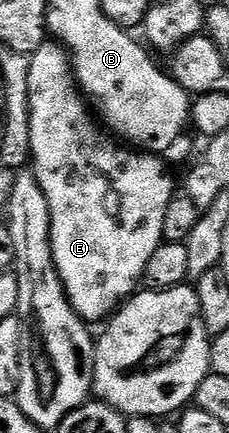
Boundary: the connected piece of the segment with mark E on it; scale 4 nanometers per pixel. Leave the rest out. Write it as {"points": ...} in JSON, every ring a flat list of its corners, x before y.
{"points":[[47,40,44,46,38,46,36,45,34,47,34,50,36,48,35,55,33,50,29,58,29,100,31,101,31,119,29,120,29,128,31,129,31,157,29,159,29,166,34,173,37,184,41,184,41,192,45,194,45,200,48,201,53,260,55,261,57,272,61,276,61,284,67,293,67,299,71,301,71,307,79,313,79,317,84,322,94,324,94,322,100,321,99,323,102,323,104,320,110,319,111,315,132,294,140,289,141,279,145,272,145,264,149,264,153,252,157,252,159,245,164,242,163,221,165,220,165,211,169,208,169,200,177,193,177,186,175,186,174,180,167,175,167,166,163,163,164,159,160,155,140,152,135,148,128,148,126,145,116,141,110,133,100,129,76,83,73,73,73,63,68,51,54,40]]}

